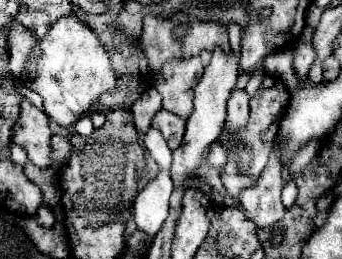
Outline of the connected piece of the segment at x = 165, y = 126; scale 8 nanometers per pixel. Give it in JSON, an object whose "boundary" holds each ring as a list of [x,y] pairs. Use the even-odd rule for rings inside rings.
{"boundary":[[[160,109],[160,111],[154,115],[150,127],[158,129],[158,131],[164,135],[168,147],[174,151],[174,149],[180,145],[180,141],[182,141],[184,121],[182,121],[182,117],[174,115],[174,113],[168,113],[168,111],[164,111],[164,109]],[[160,111],[162,111],[162,113],[160,113]]]}

